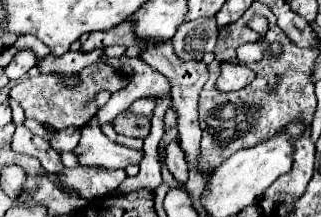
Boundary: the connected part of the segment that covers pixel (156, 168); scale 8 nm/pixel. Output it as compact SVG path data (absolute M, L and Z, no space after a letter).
M157 96L157 106L155 107L151 118L151 129L149 135L144 139L143 162L139 164L139 174L137 176L129 176L115 192L135 192L139 188L147 188L151 192L155 192L161 184L161 166L159 166L158 146L164 134L164 115L170 106L171 100L169 96Z

